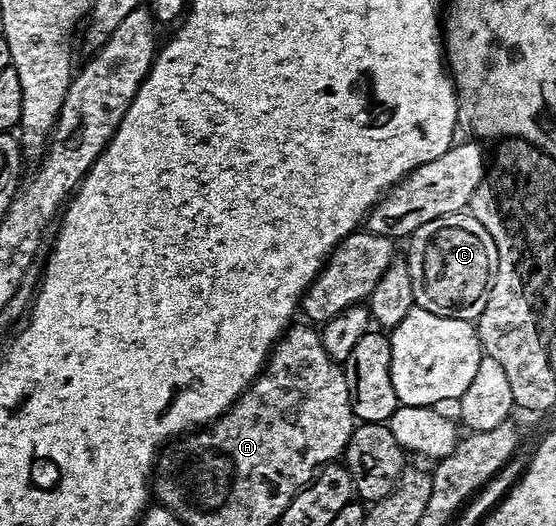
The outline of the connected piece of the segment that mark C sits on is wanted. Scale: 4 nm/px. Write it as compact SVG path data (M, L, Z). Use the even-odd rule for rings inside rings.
M461 210L421 225L409 237L407 245L405 258L413 281L415 306L441 317L478 320L497 277L497 245L493 245L489 229L477 217Z

